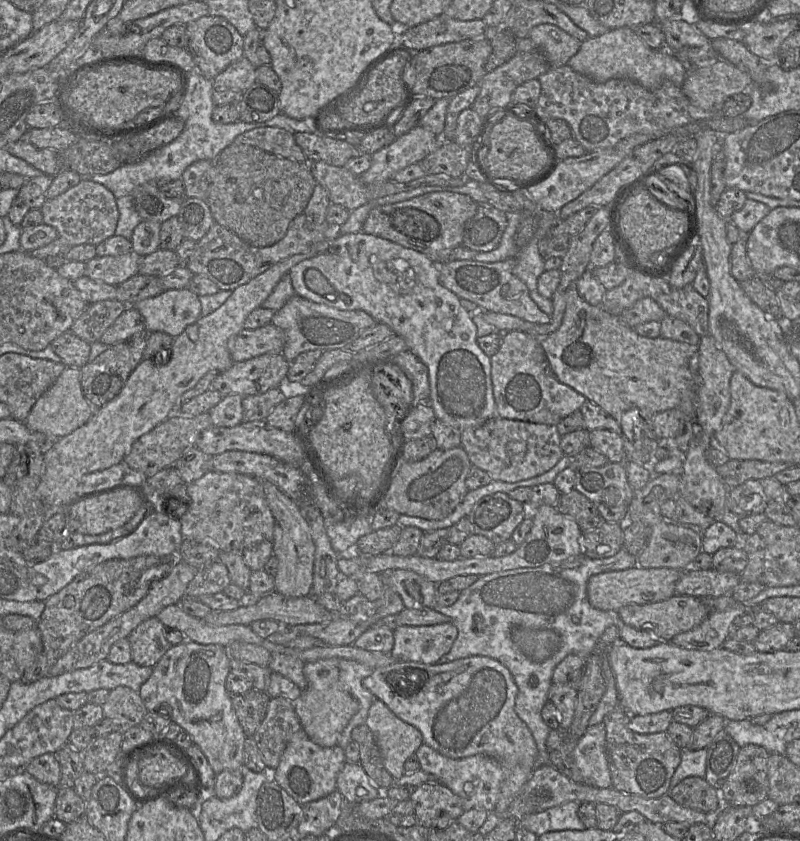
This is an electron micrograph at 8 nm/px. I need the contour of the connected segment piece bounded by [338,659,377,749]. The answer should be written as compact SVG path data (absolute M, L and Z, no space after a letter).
M340 659L339 670L339 681L342 688L359 704L358 712L345 727L338 741L338 746L344 749L352 741L352 730L365 723L369 708L377 698L362 683L366 677L373 673L373 668L353 660Z

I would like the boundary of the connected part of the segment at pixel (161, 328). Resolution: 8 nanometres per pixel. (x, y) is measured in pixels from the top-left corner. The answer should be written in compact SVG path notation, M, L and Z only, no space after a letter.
M188 288L181 289L181 290L164 290L162 293L160 293L157 296L140 300L140 301L134 303L133 305L128 305L128 306L133 306L135 309L137 309L140 312L142 319L144 321L147 333L149 333L149 332L163 332L163 333L171 335L174 338L179 336L188 326L195 323L202 316L201 315L201 303L200 303L198 295L196 295L195 293L190 291Z

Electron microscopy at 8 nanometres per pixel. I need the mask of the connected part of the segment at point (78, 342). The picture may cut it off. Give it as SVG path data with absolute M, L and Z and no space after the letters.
M69 330L56 337L50 346L66 366L82 368L90 361L91 345Z

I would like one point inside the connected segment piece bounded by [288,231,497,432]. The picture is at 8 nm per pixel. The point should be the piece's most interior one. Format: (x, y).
(397, 286)

